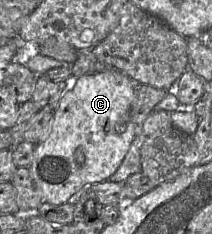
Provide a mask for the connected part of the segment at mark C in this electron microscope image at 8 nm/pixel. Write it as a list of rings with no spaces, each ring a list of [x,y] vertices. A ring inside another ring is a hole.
[[[110,68],[101,72],[79,77],[72,90],[65,91],[53,112],[53,120],[48,134],[34,148],[29,166],[32,180],[40,192],[43,201],[60,205],[87,184],[109,180],[118,170],[135,138],[135,126],[132,122],[132,103],[136,83],[121,71]],[[82,150],[85,160],[79,165],[75,154]]]

